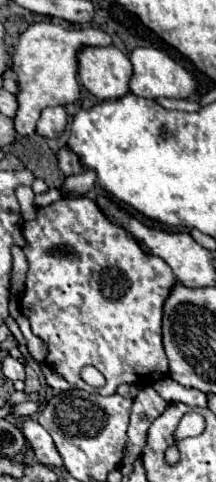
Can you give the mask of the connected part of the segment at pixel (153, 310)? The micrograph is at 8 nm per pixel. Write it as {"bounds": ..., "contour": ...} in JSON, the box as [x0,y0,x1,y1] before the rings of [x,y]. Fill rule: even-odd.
{"bounds":[20,195,176,395],"contour":[[[70,195],[62,197],[58,203],[38,209],[36,219],[26,221],[24,237],[28,241],[24,247],[28,279],[20,311],[28,317],[32,333],[48,343],[46,365],[50,369],[62,375],[70,385],[100,395],[116,393],[120,383],[150,385],[168,375],[168,359],[162,347],[162,307],[176,285],[176,277],[172,269],[168,269],[166,261],[146,253],[130,233],[114,225],[88,197]],[[58,245],[68,245],[72,257],[52,257],[48,251]],[[86,365],[94,365],[106,377],[106,385],[102,389],[94,389],[82,381],[80,371]]]}

